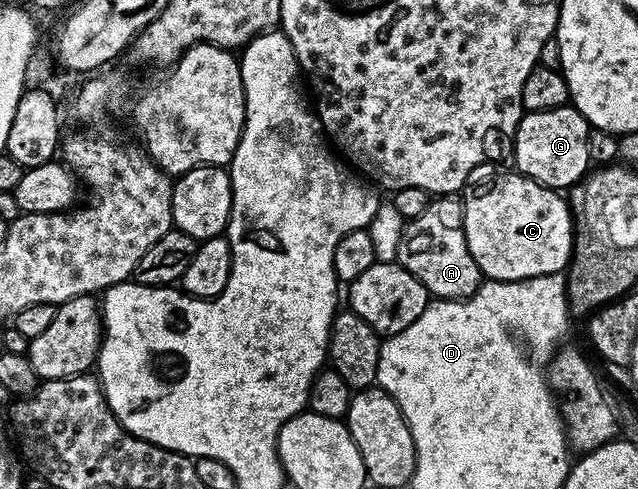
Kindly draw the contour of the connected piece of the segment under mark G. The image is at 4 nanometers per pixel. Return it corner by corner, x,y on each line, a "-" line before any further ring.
571,104
553,110
525,113
520,119
520,126
516,129
514,139
515,169
524,177
550,186
557,192
563,191
563,186
571,188
577,185
590,170
586,156
586,136
589,129
588,121

